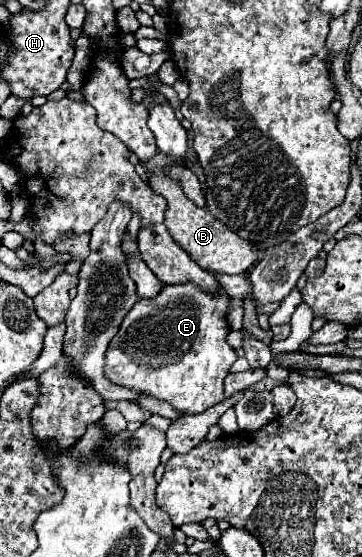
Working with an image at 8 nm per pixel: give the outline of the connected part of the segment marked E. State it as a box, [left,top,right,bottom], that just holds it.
[105,284,237,414]

